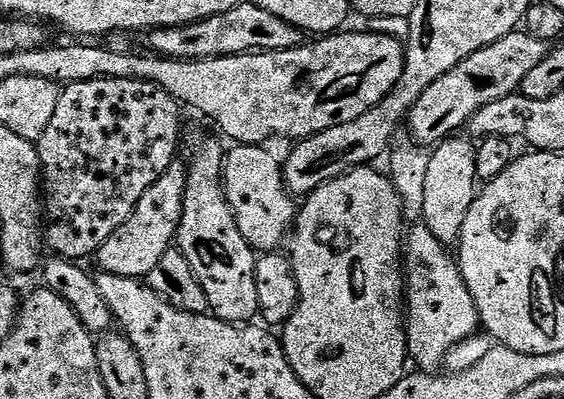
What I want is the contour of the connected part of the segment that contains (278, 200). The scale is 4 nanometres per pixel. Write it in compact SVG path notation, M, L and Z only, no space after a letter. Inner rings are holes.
M241 144L232 149L223 162L223 193L227 196L227 205L235 214L245 242L256 253L276 251L279 243L288 239L297 215L296 201L283 184L280 161L275 161L266 147L257 144Z

